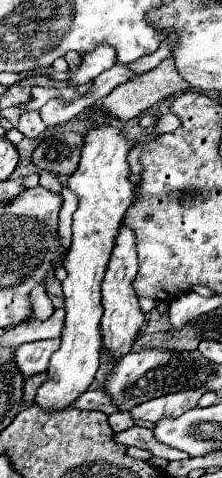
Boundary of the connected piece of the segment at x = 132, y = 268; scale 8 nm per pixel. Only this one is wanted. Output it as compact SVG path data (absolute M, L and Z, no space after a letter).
M120 227L116 239L114 239L114 251L106 269L106 277L102 281L102 305L104 305L104 315L100 323L102 331L102 343L108 347L108 355L112 359L118 359L126 355L134 343L134 337L138 329L144 323L144 313L140 311L138 305L138 295L132 287L134 279L138 273L138 253L136 253L136 235L130 227Z

